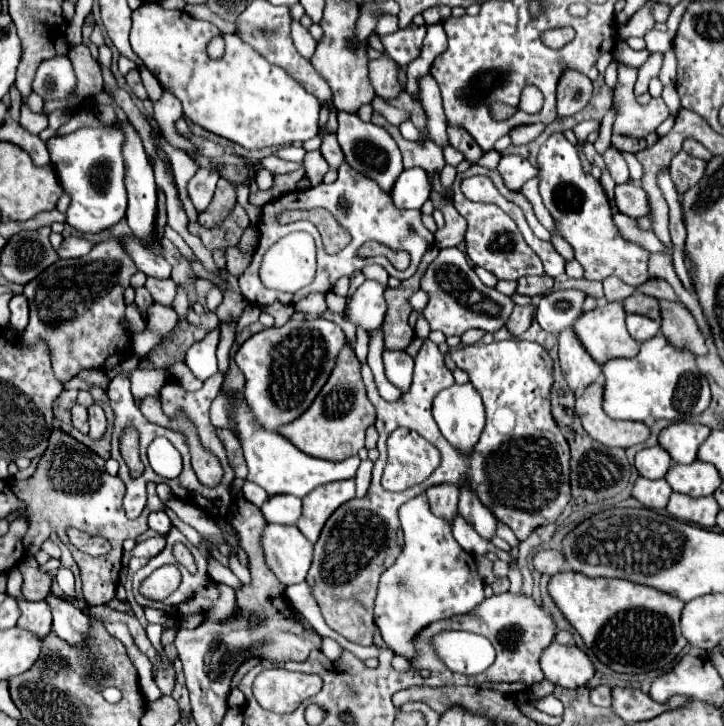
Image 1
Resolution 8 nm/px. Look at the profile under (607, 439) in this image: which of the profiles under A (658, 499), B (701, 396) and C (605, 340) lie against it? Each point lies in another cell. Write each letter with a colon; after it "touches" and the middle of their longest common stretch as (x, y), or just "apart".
A: apart
B: touches (607, 413)
C: apart

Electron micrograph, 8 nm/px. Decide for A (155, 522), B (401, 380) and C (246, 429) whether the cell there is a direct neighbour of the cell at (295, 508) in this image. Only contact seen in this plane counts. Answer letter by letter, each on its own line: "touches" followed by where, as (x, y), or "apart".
A: apart
B: apart
C: touches (280, 493)

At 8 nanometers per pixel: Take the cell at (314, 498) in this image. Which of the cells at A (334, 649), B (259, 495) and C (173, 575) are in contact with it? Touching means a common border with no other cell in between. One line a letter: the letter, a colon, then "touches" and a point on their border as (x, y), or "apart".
A: apart
B: apart
C: apart

